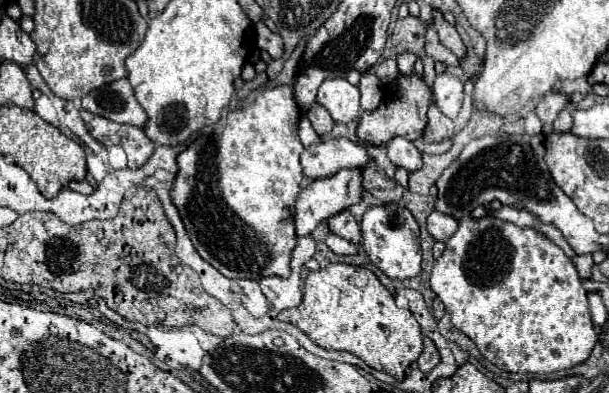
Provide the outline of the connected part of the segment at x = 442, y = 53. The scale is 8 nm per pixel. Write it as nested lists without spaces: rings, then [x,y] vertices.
[[[430,25],[428,31],[426,31],[426,55],[430,55],[434,61],[446,63],[448,67],[460,63],[460,61],[456,59],[456,55],[454,55],[452,51],[448,51],[448,49],[440,43],[440,39],[438,39],[438,35],[436,35],[436,29],[434,29],[432,25]]]

